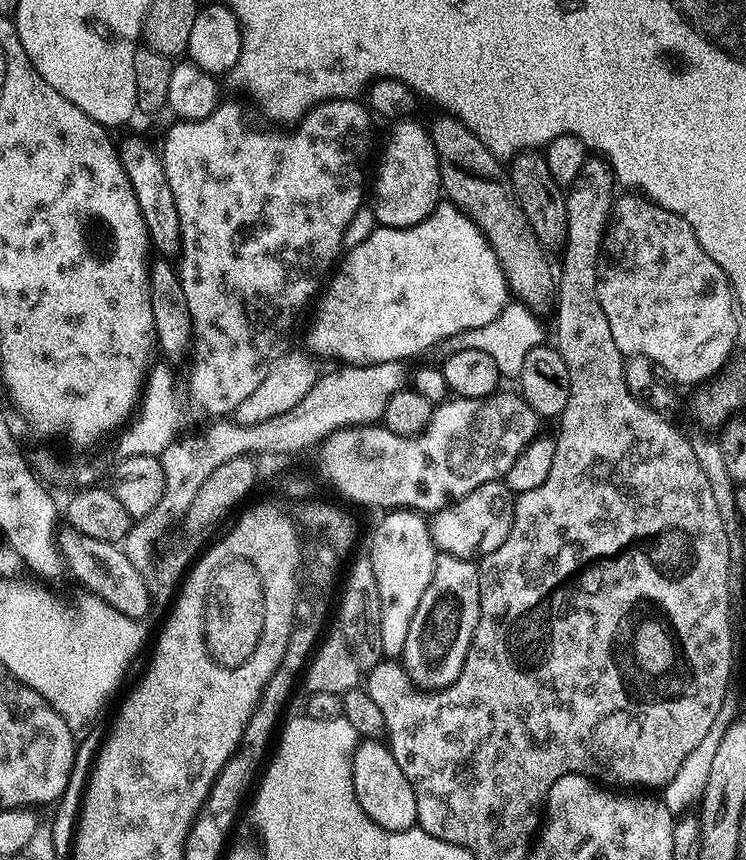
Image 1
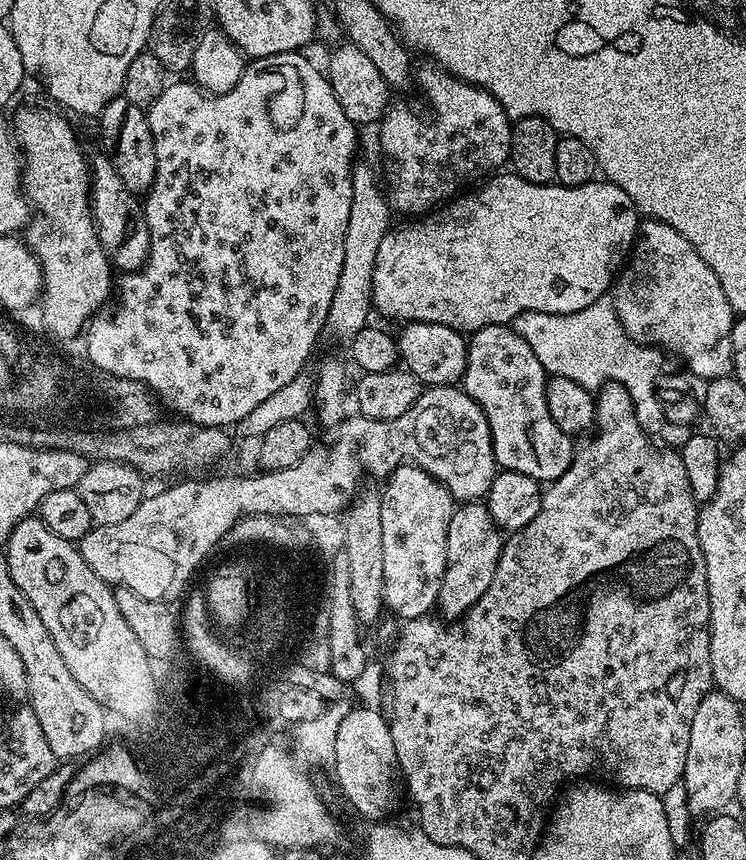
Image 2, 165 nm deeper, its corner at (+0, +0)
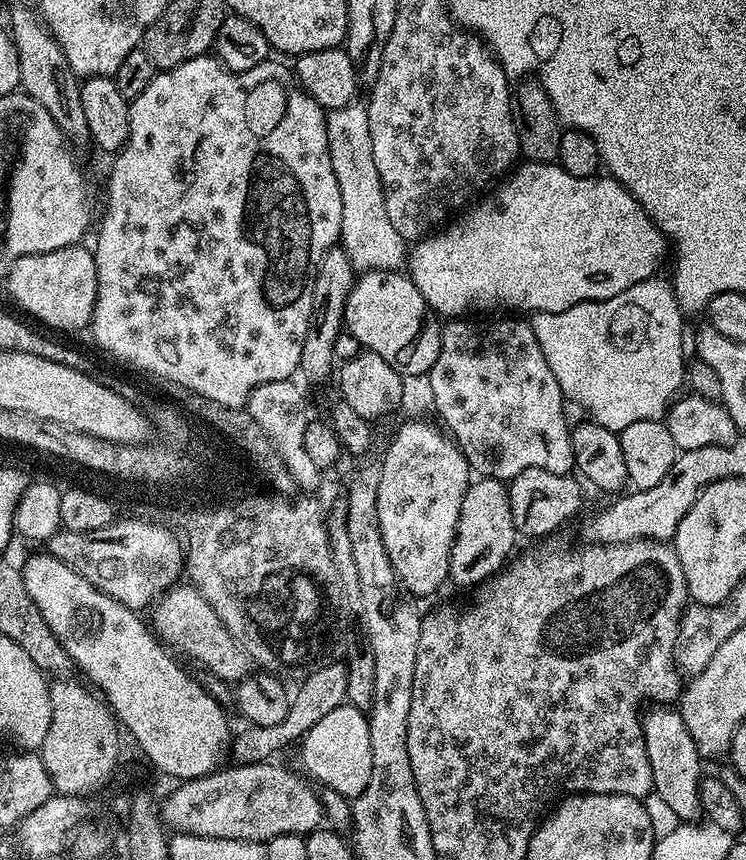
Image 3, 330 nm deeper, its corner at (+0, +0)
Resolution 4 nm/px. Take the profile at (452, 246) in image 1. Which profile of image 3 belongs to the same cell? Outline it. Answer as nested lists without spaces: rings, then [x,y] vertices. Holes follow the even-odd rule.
[[[528,162],[523,166],[525,168],[517,176],[509,175],[503,181],[505,184],[497,192],[489,191],[487,195],[480,198],[485,198],[485,200],[477,199],[471,205],[471,207],[473,206],[472,209],[469,207],[463,215],[456,218],[461,218],[461,220],[453,219],[447,226],[433,231],[413,247],[416,249],[413,250],[412,257],[408,260],[408,268],[412,271],[410,283],[419,292],[425,305],[431,311],[433,308],[437,312],[437,314],[435,313],[437,317],[460,318],[463,317],[463,312],[468,312],[471,308],[521,308],[522,311],[528,312],[527,314],[535,314],[537,312],[565,312],[566,310],[570,310],[575,304],[584,304],[587,300],[609,300],[625,292],[632,284],[643,284],[645,280],[649,279],[655,273],[652,271],[659,266],[660,259],[664,256],[666,237],[652,223],[652,220],[646,214],[646,210],[632,197],[631,192],[627,188],[623,188],[618,180],[611,178],[603,178],[604,180],[600,180],[601,178],[597,178],[596,176],[587,176],[585,180],[579,180],[565,171],[564,168],[561,168],[559,163],[556,162],[546,164]]]

